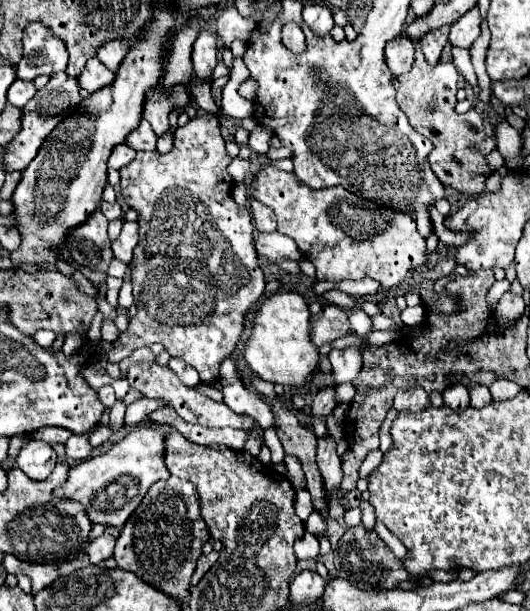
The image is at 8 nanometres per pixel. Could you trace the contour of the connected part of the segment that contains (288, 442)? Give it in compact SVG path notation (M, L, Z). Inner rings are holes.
M275 401L275 429L283 443L283 449L287 455L293 455L301 461L305 477L307 477L307 491L313 499L313 509L327 519L329 515L329 501L325 497L325 483L321 481L321 473L315 463L315 449L317 449L317 437L309 433L305 427L299 425L293 411L287 409L287 405Z

